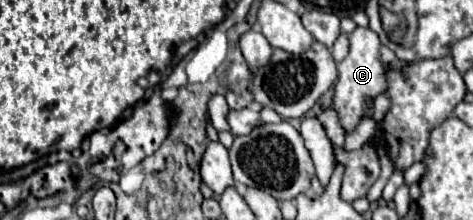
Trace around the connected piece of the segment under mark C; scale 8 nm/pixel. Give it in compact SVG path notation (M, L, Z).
M355 28L349 34L349 54L345 60L337 66L339 68L339 80L335 86L335 96L333 96L333 108L341 116L341 124L347 132L351 132L363 118L365 112L365 98L367 96L377 96L379 92L385 92L387 82L385 82L385 68L379 60L379 36L371 28Z

